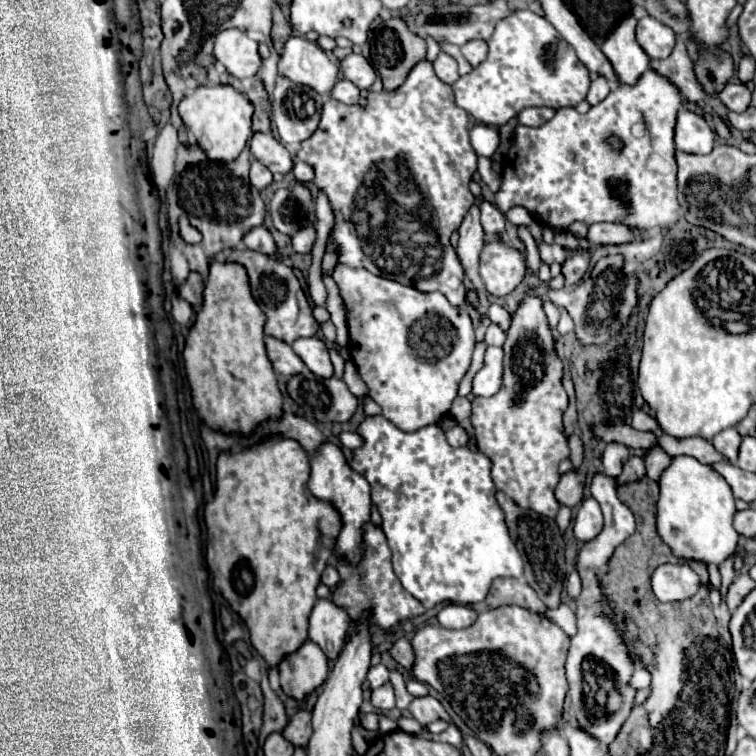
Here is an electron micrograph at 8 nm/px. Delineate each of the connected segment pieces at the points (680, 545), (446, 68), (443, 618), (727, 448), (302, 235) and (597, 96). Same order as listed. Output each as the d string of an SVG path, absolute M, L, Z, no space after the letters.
M672 456L670 466L662 472L660 480L660 498L658 498L658 532L662 540L672 548L672 552L680 558L694 558L702 562L714 562L720 564L722 560L734 556L738 548L738 538L740 534L732 526L734 518L734 496L728 486L728 482L712 468L706 464L700 464L692 456Z
M446 52L438 54L438 58L434 60L434 70L436 70L436 76L446 84L454 84L458 80L458 64Z
M448 604L438 612L438 622L444 628L468 628L470 624L476 622L478 614L470 606L462 604Z
M726 428L726 430L718 432L718 434L712 438L712 444L734 464L736 458L738 458L740 440L742 440L742 436L738 434L736 428Z
M304 226L292 234L292 248L296 252L310 252L316 240L316 230L312 226Z
M592 76L592 82L590 82L590 90L588 90L588 104L598 104L602 102L610 92L610 82L604 78L604 76Z

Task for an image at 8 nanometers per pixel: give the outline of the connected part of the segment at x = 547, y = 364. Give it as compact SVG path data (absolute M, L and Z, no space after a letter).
M526 294L520 300L502 348L506 364L500 392L472 402L474 440L478 450L492 460L492 480L500 492L510 496L520 508L556 518L560 508L554 496L560 480L558 464L570 454L562 426L568 396L562 388L564 364L554 350L554 338L538 296Z

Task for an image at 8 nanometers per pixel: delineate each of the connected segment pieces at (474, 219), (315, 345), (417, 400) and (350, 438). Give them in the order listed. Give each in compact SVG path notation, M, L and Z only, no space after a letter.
M474 202L474 206L464 216L464 222L462 222L458 232L460 232L460 240L458 240L456 252L458 252L458 258L464 266L466 280L476 290L482 290L484 286L482 286L482 280L478 276L478 256L480 256L480 250L484 246L484 232L482 232L482 224L480 224L478 202Z
M302 338L292 344L294 352L302 358L302 362L320 378L330 378L334 374L328 348L318 338Z
M336 264L332 278L338 284L340 296L348 310L348 330L352 340L348 350L352 354L352 362L356 364L362 380L368 384L370 398L380 404L382 416L406 432L438 422L450 410L450 404L458 394L458 384L470 368L474 328L468 312L454 308L440 292L418 292L416 288L374 276L366 268Z
M342 432L342 434L340 434L340 442L342 442L342 446L346 446L346 448L350 448L350 450L362 446L362 438L360 438L356 432Z

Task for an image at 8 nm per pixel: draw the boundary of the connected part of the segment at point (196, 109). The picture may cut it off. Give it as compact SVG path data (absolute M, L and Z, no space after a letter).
M198 86L194 94L186 96L178 106L180 118L186 128L194 134L198 146L210 160L232 162L244 150L252 136L252 104L250 100L234 90L232 86Z

